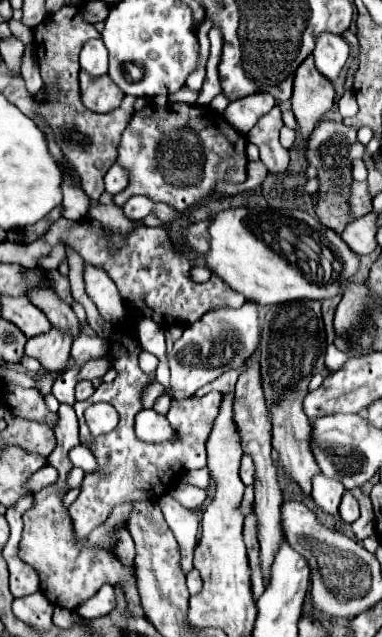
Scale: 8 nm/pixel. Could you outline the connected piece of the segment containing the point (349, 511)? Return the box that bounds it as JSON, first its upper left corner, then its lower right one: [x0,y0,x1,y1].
[338,491,358,523]

